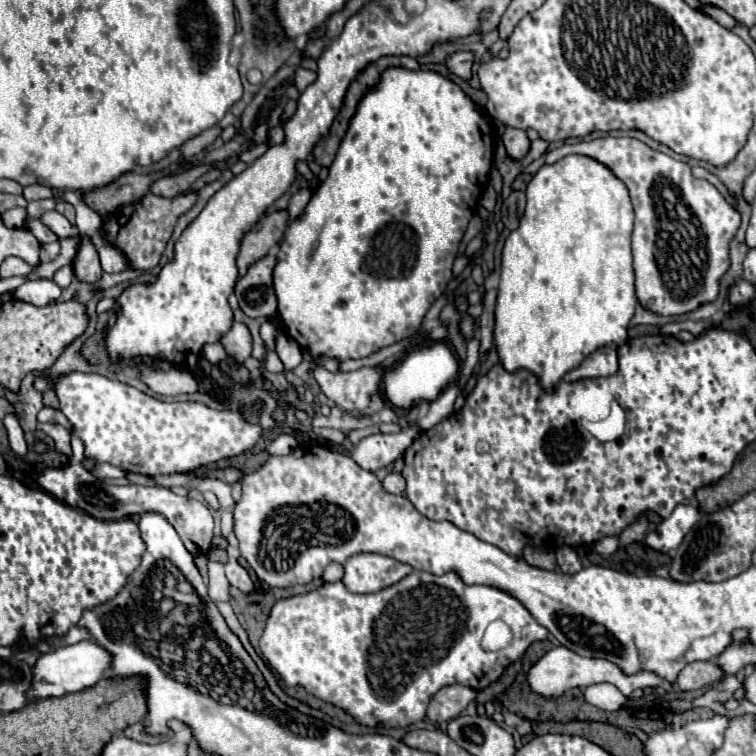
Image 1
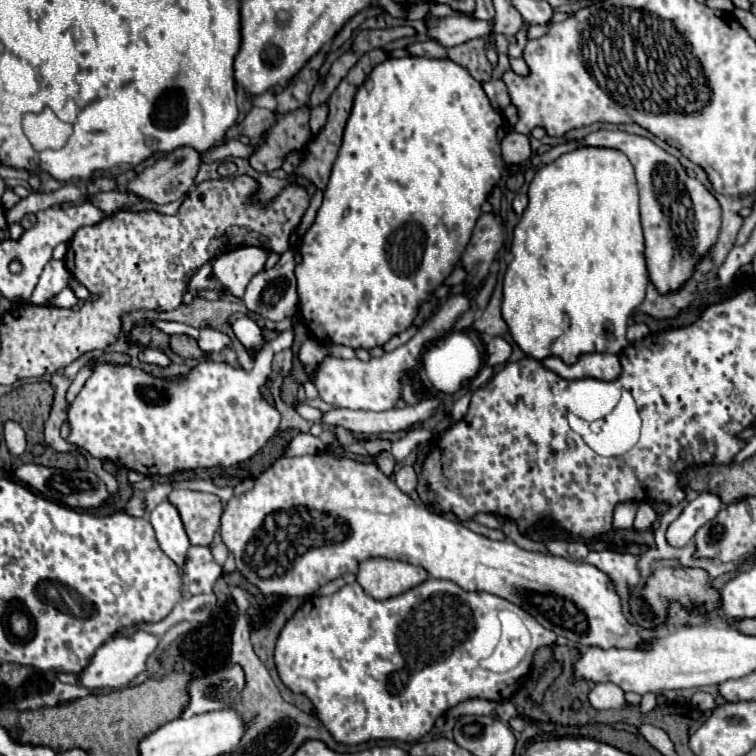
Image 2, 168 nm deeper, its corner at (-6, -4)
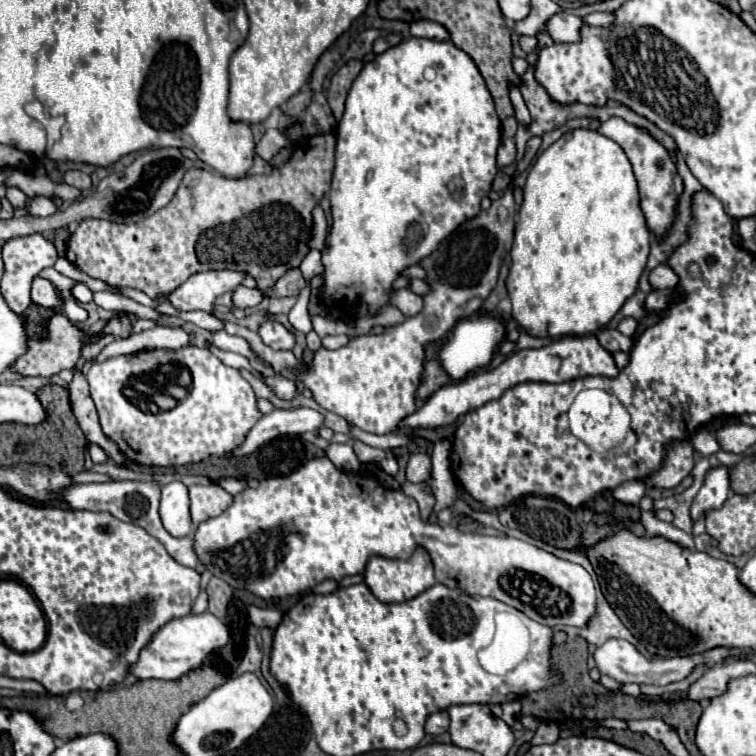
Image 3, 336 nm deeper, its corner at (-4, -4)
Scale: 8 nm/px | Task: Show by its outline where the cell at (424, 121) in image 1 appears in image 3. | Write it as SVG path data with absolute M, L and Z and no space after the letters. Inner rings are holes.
M406 35L400 45L390 47L382 55L376 55L370 63L366 63L356 77L348 99L346 99L346 111L338 123L336 129L336 167L334 167L334 177L332 177L332 189L330 189L330 201L332 201L332 217L334 225L328 237L328 245L322 251L322 263L324 263L324 287L322 287L322 297L330 303L344 303L348 309L352 309L360 299L368 303L370 311L376 311L380 305L388 303L390 297L390 287L392 281L400 275L400 271L406 265L416 265L422 257L430 255L438 243L450 235L460 223L466 219L472 219L480 211L480 201L482 197L488 195L492 179L498 171L496 165L496 149L500 143L500 119L494 109L494 101L490 91L486 89L486 83L470 59L462 49L454 47L452 41L436 41L436 39L422 39L422 37L410 37ZM430 67L434 69L430 69ZM426 69L426 71L424 71ZM416 223L418 223L418 233L416 233ZM418 235L418 239L416 239ZM352 287L358 287L358 295L350 293Z

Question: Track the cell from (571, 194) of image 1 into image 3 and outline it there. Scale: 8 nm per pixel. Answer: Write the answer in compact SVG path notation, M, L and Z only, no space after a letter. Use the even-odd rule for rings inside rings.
M572 129L564 133L558 141L554 141L546 151L540 153L532 169L528 171L528 179L524 185L524 201L518 213L516 221L516 235L514 235L514 245L512 245L512 267L510 275L506 279L508 295L512 301L512 317L530 333L536 337L560 337L560 335L592 335L600 325L606 325L618 309L624 305L628 297L634 295L638 287L638 279L646 267L646 259L650 253L650 229L646 225L646 217L640 209L640 195L638 195L638 185L636 177L632 173L632 165L624 153L624 149L614 143L612 139L600 135L598 131L592 129Z

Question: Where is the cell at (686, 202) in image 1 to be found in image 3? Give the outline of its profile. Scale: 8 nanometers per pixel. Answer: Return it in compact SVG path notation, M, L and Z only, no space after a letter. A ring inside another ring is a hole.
M612 117L608 121L604 121L598 129L602 135L614 139L628 155L632 167L634 167L634 175L640 187L640 199L642 199L642 211L646 215L648 227L650 231L660 237L674 221L674 207L676 207L676 199L682 193L682 179L676 171L674 161L670 159L670 153L666 151L666 147L662 143L658 143L652 135L640 131L634 125L624 121L620 117Z

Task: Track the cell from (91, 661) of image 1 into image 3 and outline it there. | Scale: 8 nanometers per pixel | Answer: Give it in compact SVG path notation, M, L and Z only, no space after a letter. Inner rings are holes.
M210 611L200 615L186 615L180 619L172 619L166 623L152 639L148 647L142 649L140 659L136 665L130 667L130 673L134 679L180 679L184 673L200 667L204 659L216 651L222 649L230 639L228 627Z

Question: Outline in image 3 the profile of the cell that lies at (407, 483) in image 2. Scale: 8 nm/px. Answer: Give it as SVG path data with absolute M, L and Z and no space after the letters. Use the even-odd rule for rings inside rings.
M416 453L410 457L408 465L406 465L406 479L412 483L420 483L426 481L430 477L430 455L428 453Z

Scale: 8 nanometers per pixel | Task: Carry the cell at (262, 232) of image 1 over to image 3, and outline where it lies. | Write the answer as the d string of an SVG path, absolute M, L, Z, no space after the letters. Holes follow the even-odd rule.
M202 271L176 287L166 301L178 311L210 311L216 297L234 291L244 279L238 271Z

